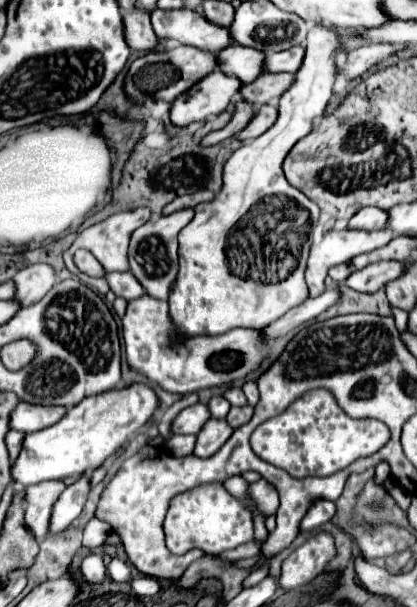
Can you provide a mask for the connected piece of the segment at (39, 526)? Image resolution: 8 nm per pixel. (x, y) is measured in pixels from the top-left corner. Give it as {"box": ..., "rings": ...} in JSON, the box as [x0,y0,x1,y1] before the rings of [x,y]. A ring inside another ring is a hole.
{"box":[26,482,64,539],"rings":[[[40,482],[26,488],[26,524],[30,526],[36,539],[49,534],[52,504],[64,490],[64,482]]]}

